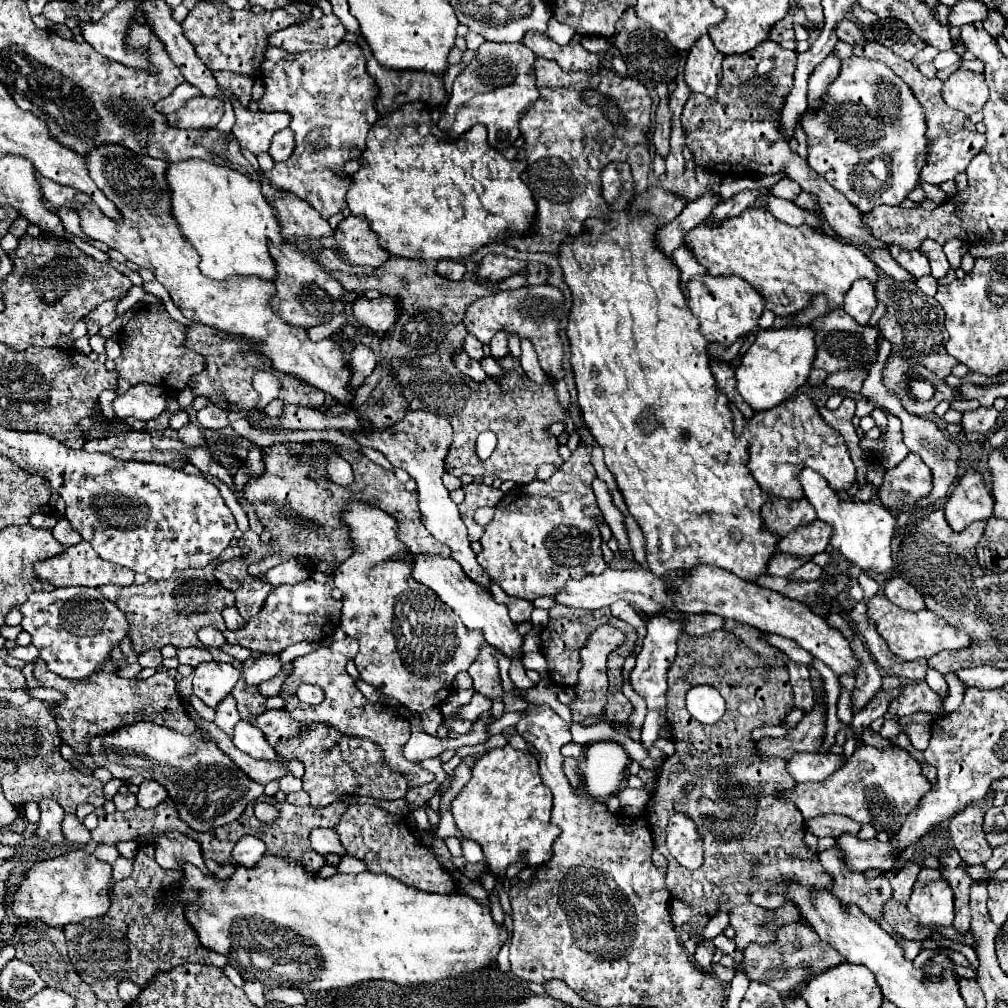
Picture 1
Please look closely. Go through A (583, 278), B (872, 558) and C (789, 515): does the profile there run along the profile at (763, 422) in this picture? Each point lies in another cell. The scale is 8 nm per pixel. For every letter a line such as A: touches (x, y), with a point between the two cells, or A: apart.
A: touches (748, 456)
B: touches (818, 474)
C: touches (786, 501)

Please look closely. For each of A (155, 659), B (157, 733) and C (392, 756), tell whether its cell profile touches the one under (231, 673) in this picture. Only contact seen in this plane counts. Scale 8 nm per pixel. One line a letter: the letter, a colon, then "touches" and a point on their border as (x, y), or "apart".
A: apart
B: apart
C: apart

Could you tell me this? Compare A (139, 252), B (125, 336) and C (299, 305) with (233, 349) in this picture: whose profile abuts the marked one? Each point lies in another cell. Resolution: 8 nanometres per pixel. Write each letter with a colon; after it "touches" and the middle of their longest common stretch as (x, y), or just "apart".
A: touches (206, 327)
B: touches (194, 352)
C: apart

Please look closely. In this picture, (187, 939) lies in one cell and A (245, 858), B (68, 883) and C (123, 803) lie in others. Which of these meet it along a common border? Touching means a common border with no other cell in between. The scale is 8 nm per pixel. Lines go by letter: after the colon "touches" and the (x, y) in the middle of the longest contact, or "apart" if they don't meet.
A: apart
B: touches (93, 917)
C: apart

